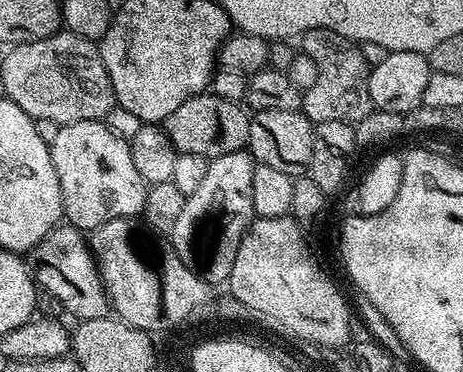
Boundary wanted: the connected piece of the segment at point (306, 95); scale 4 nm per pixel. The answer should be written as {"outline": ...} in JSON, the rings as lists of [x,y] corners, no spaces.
{"outline":[[[309,29],[302,34],[300,44],[301,52],[306,53],[316,63],[316,84],[303,92],[301,112],[315,125],[354,125],[360,119],[364,119],[364,115],[368,115],[374,109],[374,104],[368,93],[371,67],[361,54],[360,44],[327,29]]]}

